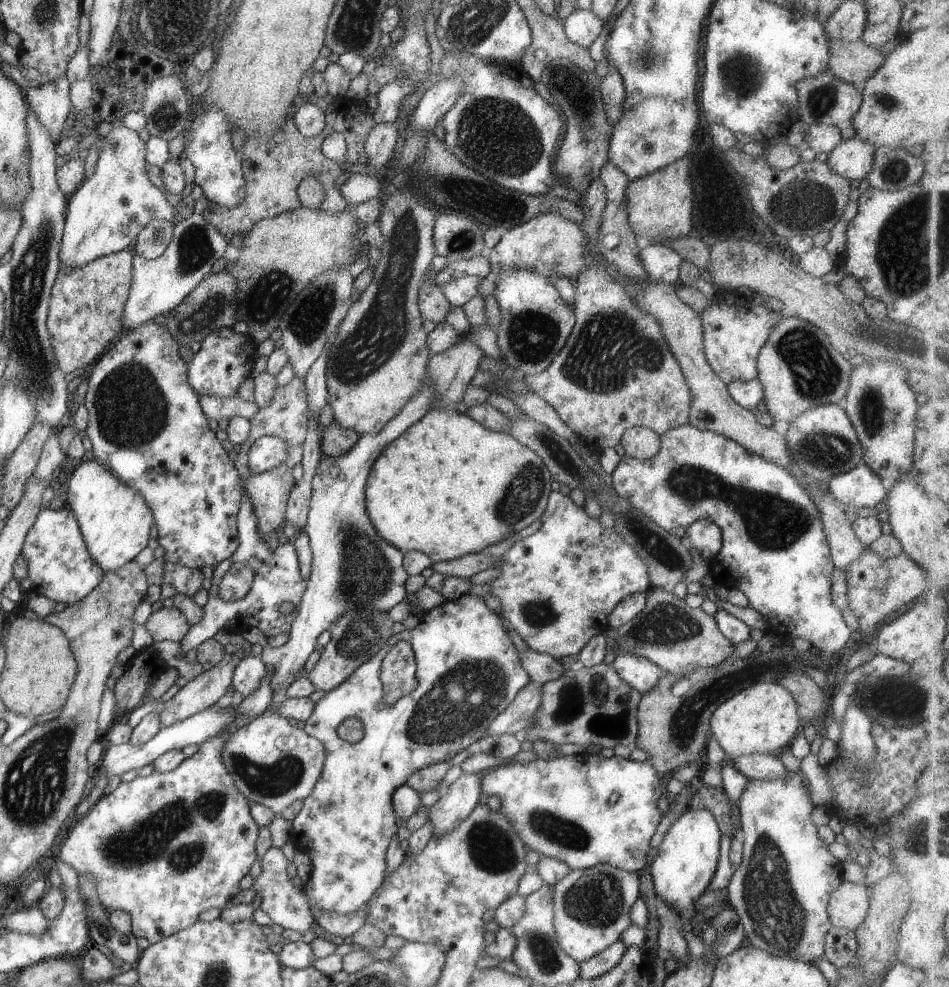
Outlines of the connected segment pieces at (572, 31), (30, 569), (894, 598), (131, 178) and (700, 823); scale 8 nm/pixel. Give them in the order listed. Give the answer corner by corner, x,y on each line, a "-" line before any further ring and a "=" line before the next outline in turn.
574,9
561,24
565,37
583,49
591,45
603,25
589,10
580,9
=
65,506
58,510
51,510
49,507
40,508
39,513
24,537
20,552
23,558
25,558
26,578
31,581
30,593
46,597
55,604
61,602
61,604
67,606
82,600
93,588
96,588
101,583
102,575
104,574
89,557
83,545
73,512
=
865,550
847,565
843,572
846,577
847,607
857,618
863,643
867,643
875,624
883,622
885,616
900,609
901,606
909,606
924,597
931,587
931,584
927,583
924,571
904,553
889,559
881,559
=
114,125
114,128
97,140
99,156
95,160
93,174
85,176
79,187
68,197
64,213
64,226
60,241
58,260
65,267
79,267
93,261
95,258
121,251
133,246
137,234
149,220
173,220
175,216
173,206
170,206
155,186
150,184
146,176
146,163
144,162
146,143
139,138
136,131
=
686,809
663,834
654,859
647,868
655,894
680,917
696,917
694,904
706,892
719,856
720,830
707,810

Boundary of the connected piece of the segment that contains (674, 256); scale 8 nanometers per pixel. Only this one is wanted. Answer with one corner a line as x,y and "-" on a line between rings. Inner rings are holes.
643,243
638,258
649,280
655,283
677,284
678,269
683,260
675,250
659,243

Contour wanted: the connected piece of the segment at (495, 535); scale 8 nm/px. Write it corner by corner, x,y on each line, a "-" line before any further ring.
429,409
418,422
409,426
400,436
387,444
379,457
373,462
366,479
365,509
376,532
388,544
395,546
402,553
418,551
429,556
432,563
451,561
470,553
479,553
480,550
490,544
501,541
510,533
517,532
534,522
546,508
552,480
543,460
535,452
519,444
509,434
482,428
477,422
471,420
465,414
460,414
455,409

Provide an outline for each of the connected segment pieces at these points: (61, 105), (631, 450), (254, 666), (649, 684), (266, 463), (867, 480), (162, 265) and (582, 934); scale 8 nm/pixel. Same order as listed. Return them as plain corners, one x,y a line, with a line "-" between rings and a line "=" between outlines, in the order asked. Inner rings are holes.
65,77
55,79
53,83
25,90
27,104
37,114
39,121
48,129
51,139
57,140
57,132
72,110
68,98
69,84
=
632,427
623,432
620,445
629,457
649,459
659,449
660,436
646,427
=
250,654
241,658
232,673
231,687
243,697
247,697
259,684
266,668
259,655
=
633,651
617,655
610,668
640,696
652,690
659,678
666,674
661,668
=
260,437
248,450
248,470
252,475
258,475
272,467
285,462
286,453
289,451
280,439
274,437
=
861,463
829,480
831,496
848,507
874,508
885,498
881,478
=
192,213
188,218
182,219
172,226
169,243
158,258
141,260
135,256
132,261
133,268
130,290
122,315
123,332
136,328
139,324
152,320
157,315
165,316
177,304
180,304
183,298
187,297
189,292
192,292
195,286
210,274
212,264
222,257
227,244
227,241
215,227
205,222
201,215
=
595,864
583,870
570,869
567,876
563,876
553,888
553,928
557,944
563,952
575,960
583,962
591,956
611,946
621,933
630,925
629,908
637,900
639,894
638,880
635,872
623,872
609,864

